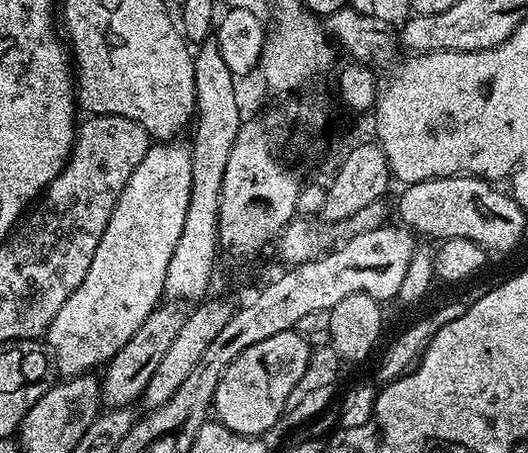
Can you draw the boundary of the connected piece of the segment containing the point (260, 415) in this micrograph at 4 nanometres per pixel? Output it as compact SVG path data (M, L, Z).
M295 331L274 334L266 338L266 342L258 342L238 358L222 374L212 399L215 419L224 424L232 432L243 436L263 437L277 423L281 423L284 415L284 400L298 386L302 374L306 374L306 366L314 351Z

